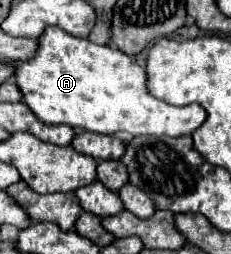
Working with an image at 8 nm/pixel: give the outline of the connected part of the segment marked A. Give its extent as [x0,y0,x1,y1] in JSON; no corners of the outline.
[16,28,206,136]

